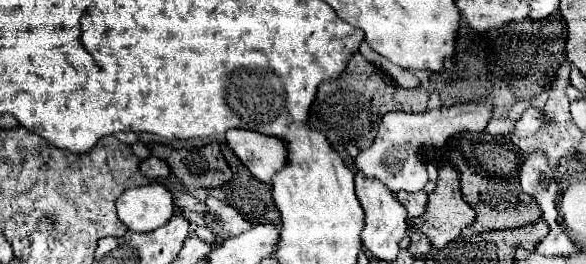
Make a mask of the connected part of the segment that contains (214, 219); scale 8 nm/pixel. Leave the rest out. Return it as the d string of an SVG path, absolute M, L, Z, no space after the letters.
M207 196L205 204L209 208L209 212L205 214L205 222L207 222L207 228L211 228L211 232L215 232L215 234L237 236L253 226L235 208L219 202L213 196Z

